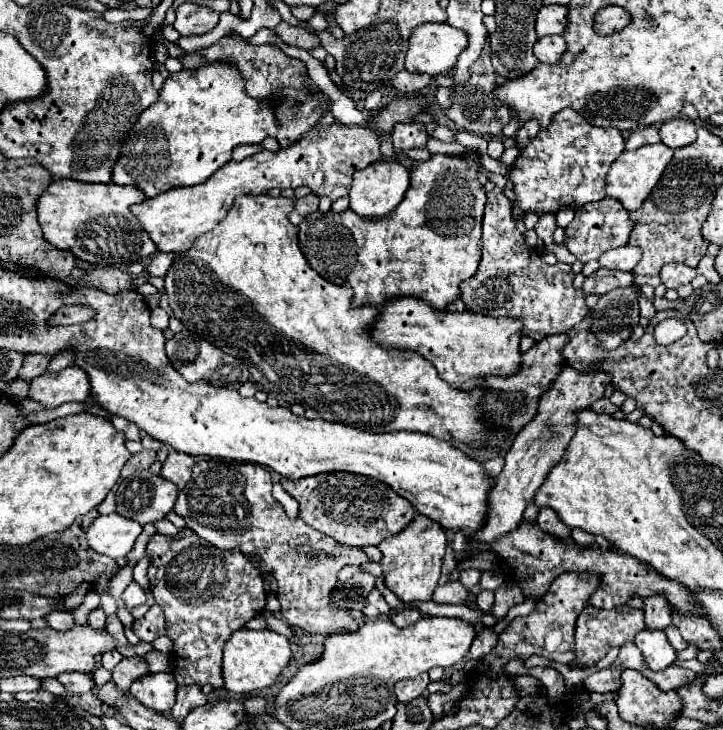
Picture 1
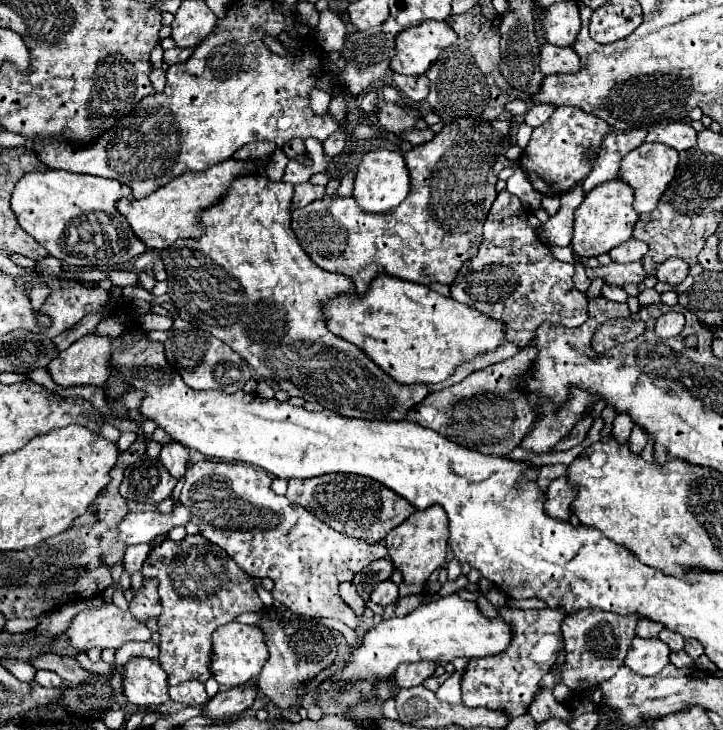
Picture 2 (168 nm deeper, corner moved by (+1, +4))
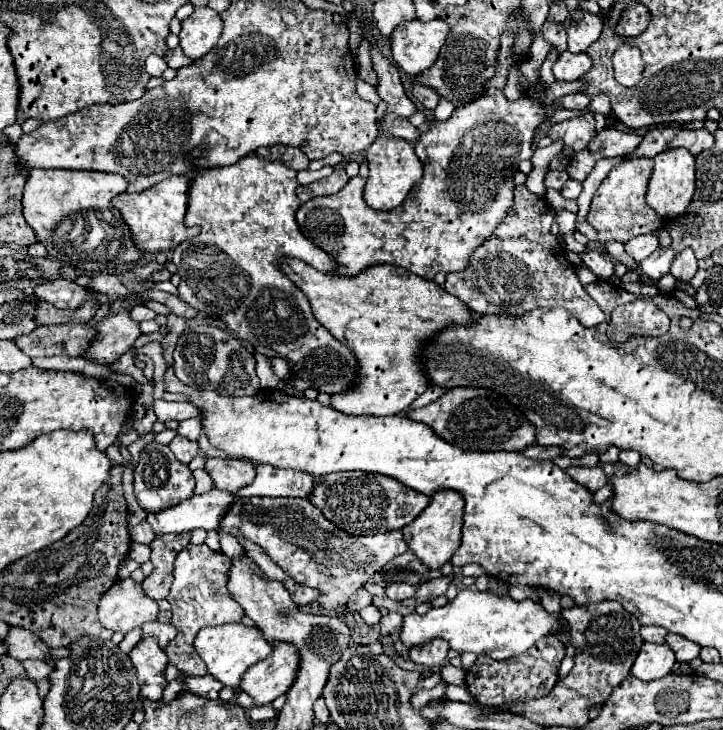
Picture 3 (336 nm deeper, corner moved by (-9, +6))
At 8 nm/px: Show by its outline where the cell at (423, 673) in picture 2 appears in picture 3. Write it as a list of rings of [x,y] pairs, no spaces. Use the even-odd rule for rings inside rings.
[[[434,640],[432,644],[412,648],[408,654],[410,654],[410,660],[416,662],[416,664],[422,664],[422,666],[428,666],[428,668],[440,668],[446,660],[448,650],[450,650],[450,646],[446,642]]]

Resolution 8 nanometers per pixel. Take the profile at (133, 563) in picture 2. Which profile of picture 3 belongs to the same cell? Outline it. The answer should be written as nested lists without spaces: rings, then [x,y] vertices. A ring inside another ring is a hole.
[[[144,520],[142,524],[138,524],[136,528],[132,528],[132,538],[134,538],[134,542],[140,542],[140,544],[146,544],[146,546],[150,546],[152,544],[152,540],[156,538],[154,534],[152,534],[152,528],[148,526],[148,522]]]

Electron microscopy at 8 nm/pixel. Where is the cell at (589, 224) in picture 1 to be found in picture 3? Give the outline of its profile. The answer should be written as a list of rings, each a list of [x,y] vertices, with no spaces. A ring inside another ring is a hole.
[[[636,158],[636,160],[616,166],[604,178],[604,182],[600,184],[600,188],[596,190],[596,194],[592,198],[590,212],[586,216],[588,224],[596,228],[598,246],[604,246],[606,242],[612,242],[612,240],[628,242],[630,238],[636,238],[640,234],[656,232],[662,226],[662,218],[644,200],[650,174],[652,174],[652,160]]]

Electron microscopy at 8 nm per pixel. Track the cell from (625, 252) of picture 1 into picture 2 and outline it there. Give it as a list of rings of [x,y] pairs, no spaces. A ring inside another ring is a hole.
[[[630,238],[628,242],[612,248],[608,254],[614,262],[636,262],[642,260],[642,256],[648,252],[648,244],[636,238]]]

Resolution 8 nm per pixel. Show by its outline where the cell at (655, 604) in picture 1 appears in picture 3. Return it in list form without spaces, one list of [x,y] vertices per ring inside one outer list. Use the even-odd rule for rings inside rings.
[[[642,626],[640,634],[642,634],[642,638],[644,638],[646,642],[656,642],[656,644],[662,644],[668,632],[666,632],[664,628],[660,628],[660,626]]]

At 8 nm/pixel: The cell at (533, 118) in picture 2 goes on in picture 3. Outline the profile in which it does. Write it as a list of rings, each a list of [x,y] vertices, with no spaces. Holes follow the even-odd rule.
[[[578,92],[578,94],[568,94],[560,100],[562,108],[568,108],[568,110],[584,110],[588,104],[590,104],[590,96]]]

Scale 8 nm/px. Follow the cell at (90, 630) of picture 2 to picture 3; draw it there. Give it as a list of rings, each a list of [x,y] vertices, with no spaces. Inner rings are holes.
[[[132,578],[118,580],[98,604],[100,624],[112,632],[128,634],[146,622],[156,620],[158,604],[142,594],[140,584]]]

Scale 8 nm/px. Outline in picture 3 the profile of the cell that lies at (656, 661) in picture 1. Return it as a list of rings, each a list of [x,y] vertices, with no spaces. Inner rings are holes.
[[[644,642],[632,666],[632,674],[636,674],[642,680],[658,680],[670,674],[674,664],[676,664],[676,656],[672,654],[672,648],[668,644]]]

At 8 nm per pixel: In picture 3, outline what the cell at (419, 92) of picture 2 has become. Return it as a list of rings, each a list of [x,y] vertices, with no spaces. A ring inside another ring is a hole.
[[[414,84],[412,86],[412,96],[428,110],[434,110],[438,106],[438,102],[440,102],[440,96],[436,94],[436,90],[432,90],[432,88],[424,86],[424,84]]]

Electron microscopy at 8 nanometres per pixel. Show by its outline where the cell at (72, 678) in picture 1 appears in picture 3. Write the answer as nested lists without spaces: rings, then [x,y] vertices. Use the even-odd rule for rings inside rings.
[[[24,660],[22,666],[26,668],[28,676],[32,680],[48,680],[52,674],[52,664],[50,662],[38,662],[38,660]]]

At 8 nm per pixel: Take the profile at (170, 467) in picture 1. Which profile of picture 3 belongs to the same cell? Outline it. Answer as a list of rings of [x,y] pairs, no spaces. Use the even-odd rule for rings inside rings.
[[[176,436],[172,442],[170,442],[170,450],[174,452],[174,456],[182,462],[182,464],[190,464],[190,460],[196,456],[198,452],[198,442],[192,442],[184,436]]]

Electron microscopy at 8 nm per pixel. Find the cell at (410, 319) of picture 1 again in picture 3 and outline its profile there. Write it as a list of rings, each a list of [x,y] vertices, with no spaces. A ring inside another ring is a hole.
[[[286,258],[280,268],[308,296],[316,320],[334,338],[348,344],[358,358],[360,382],[348,394],[332,396],[330,406],[344,412],[344,414],[392,416],[392,414],[400,414],[404,410],[408,410],[408,406],[420,394],[424,394],[428,390],[428,378],[424,378],[424,372],[420,370],[420,350],[424,350],[424,344],[448,326],[474,324],[472,310],[468,310],[468,306],[464,306],[464,302],[460,302],[460,298],[448,294],[434,280],[424,280],[420,276],[414,276],[412,272],[402,270],[400,266],[392,266],[392,264],[372,266],[354,278],[320,274],[318,270],[314,270],[306,262],[294,260],[294,258]]]

